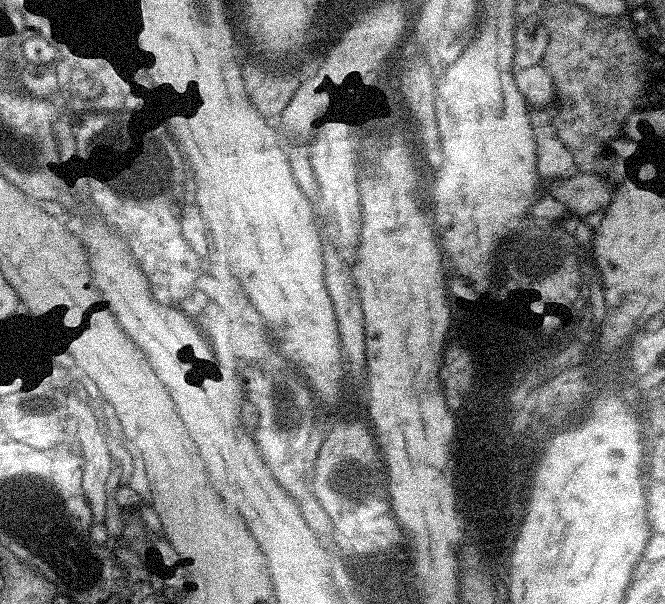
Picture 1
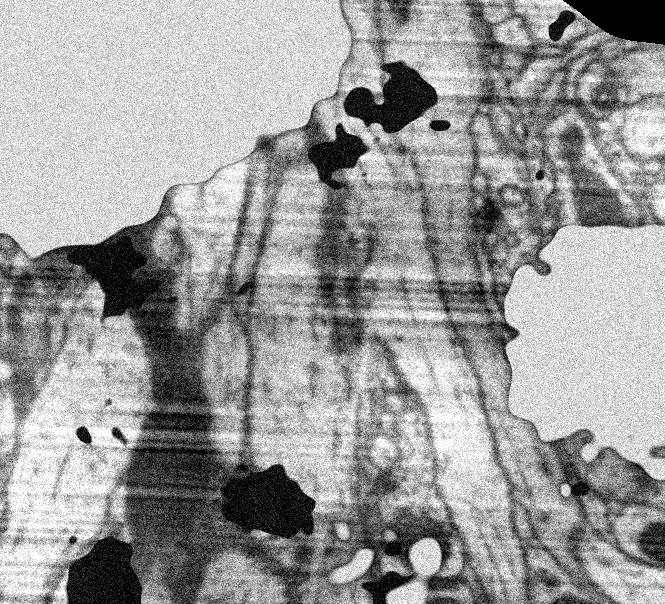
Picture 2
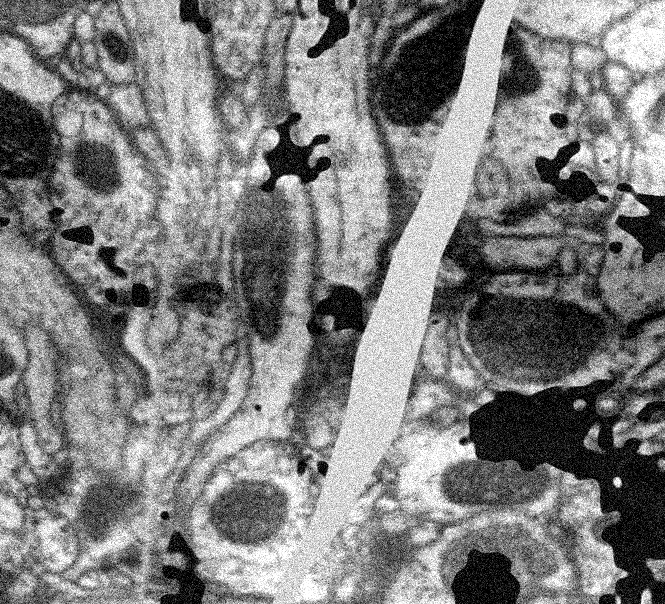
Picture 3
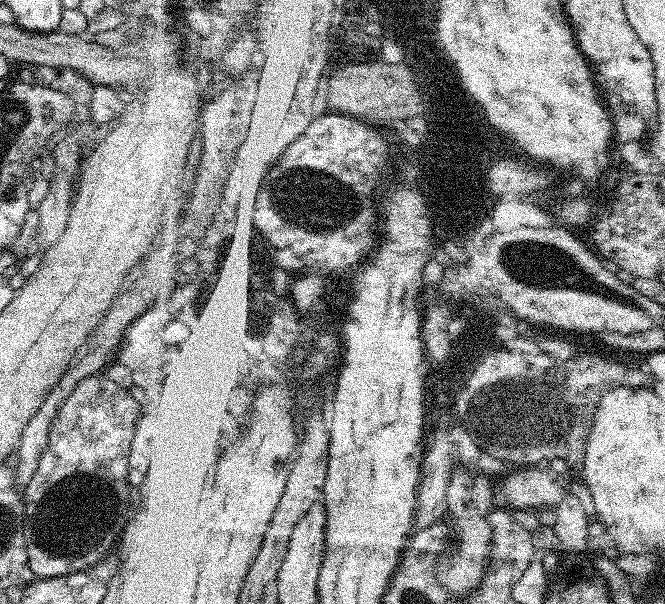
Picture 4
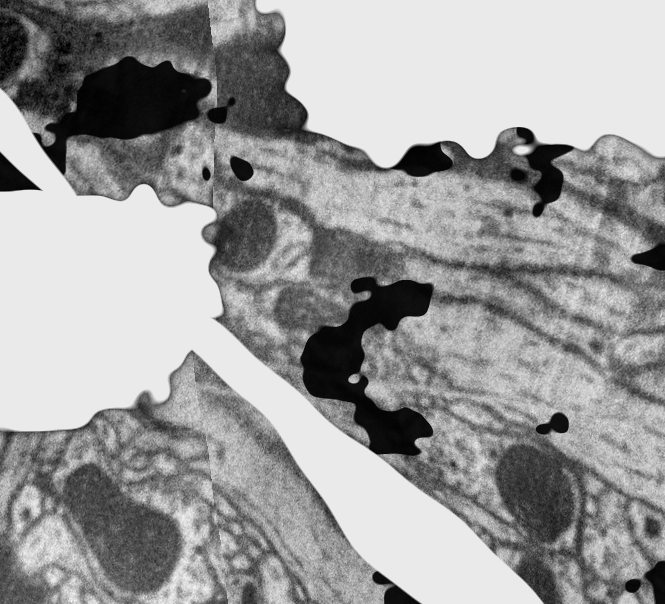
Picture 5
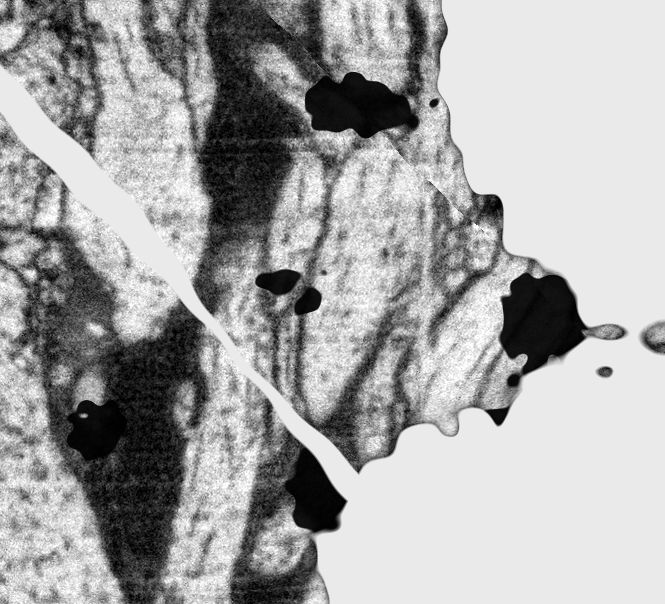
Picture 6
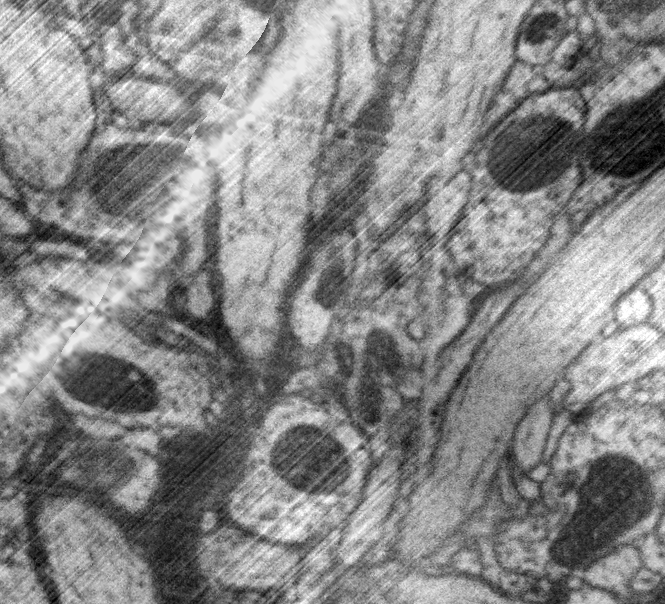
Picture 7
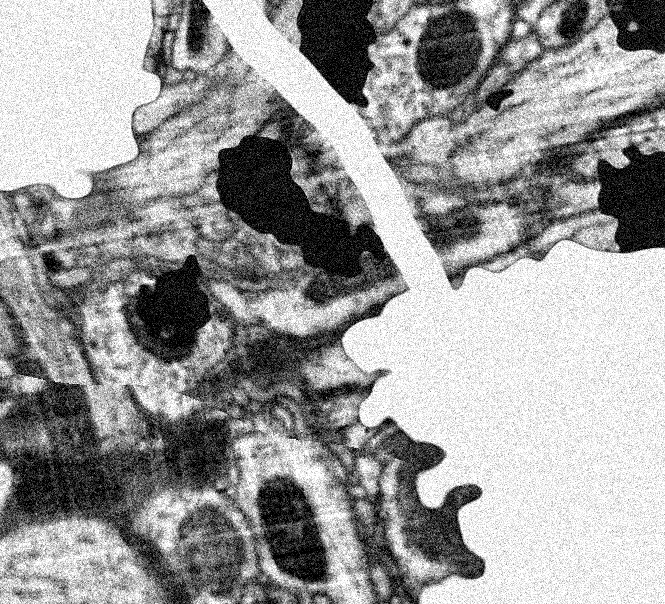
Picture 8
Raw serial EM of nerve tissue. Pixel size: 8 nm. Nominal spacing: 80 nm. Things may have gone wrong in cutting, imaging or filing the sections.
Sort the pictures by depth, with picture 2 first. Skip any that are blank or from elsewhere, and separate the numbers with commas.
2, 6, 1, 5, 4, 7, 8, 3

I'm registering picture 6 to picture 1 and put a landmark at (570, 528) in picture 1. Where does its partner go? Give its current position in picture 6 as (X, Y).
(69, 584)

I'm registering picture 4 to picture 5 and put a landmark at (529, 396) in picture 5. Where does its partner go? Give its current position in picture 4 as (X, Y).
(215, 508)

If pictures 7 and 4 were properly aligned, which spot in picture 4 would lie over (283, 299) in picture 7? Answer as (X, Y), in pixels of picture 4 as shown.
(354, 359)

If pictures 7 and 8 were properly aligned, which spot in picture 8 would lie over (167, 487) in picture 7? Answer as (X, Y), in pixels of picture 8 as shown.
(187, 489)

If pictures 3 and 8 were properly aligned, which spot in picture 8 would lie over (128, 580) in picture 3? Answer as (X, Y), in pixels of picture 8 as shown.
(39, 238)

